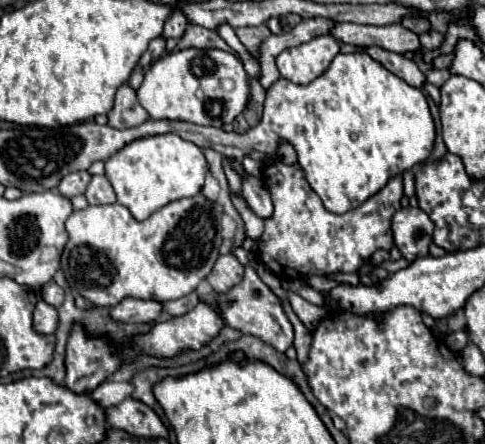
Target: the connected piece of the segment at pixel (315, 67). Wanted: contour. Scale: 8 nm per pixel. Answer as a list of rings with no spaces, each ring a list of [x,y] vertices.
[[[330,34],[316,36],[310,42],[284,50],[276,58],[280,76],[294,84],[308,84],[326,72],[332,58],[340,52],[340,44]]]

